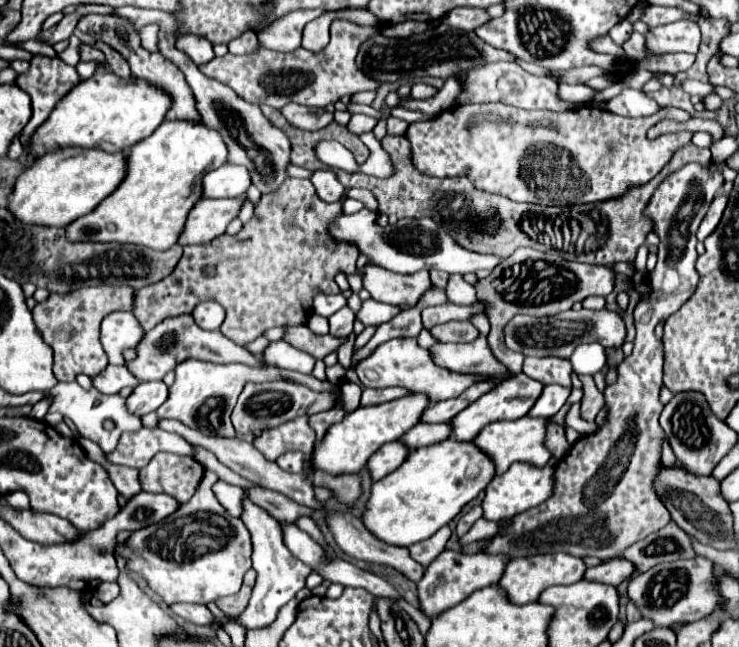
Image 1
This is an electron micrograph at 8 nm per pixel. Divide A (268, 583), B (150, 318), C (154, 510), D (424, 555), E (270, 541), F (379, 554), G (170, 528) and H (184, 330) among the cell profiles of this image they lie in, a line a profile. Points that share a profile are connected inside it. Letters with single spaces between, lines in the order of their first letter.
A E
B
C
D
F
G
H

